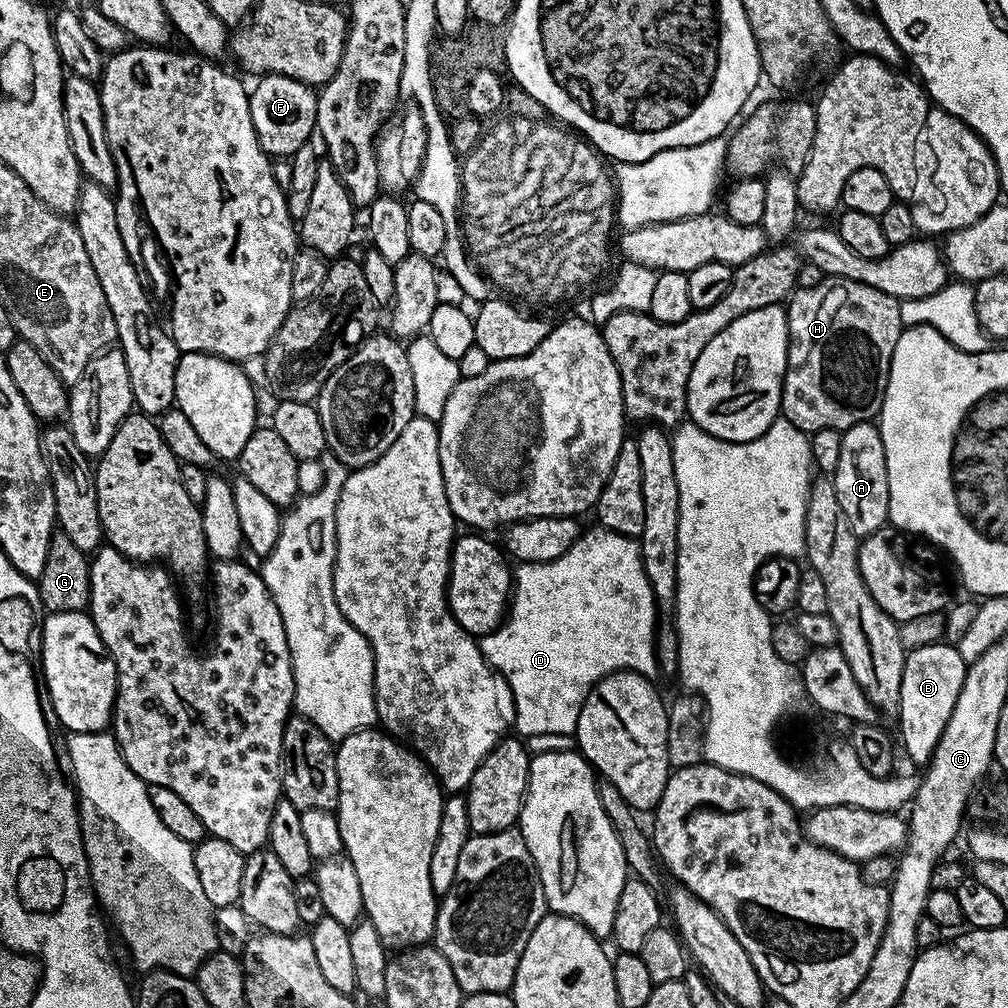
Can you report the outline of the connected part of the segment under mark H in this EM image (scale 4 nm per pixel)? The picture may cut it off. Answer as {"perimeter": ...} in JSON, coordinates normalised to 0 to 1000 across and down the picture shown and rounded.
{"perimeter":[[[827,274],[817,277],[812,284],[791,286],[780,299],[780,309],[782,311],[782,358],[780,359],[780,371],[774,396],[774,408],[777,416],[788,419],[788,423],[792,423],[792,427],[803,431],[820,425],[836,427],[848,421],[868,418],[873,412],[873,404],[879,391],[879,383],[883,375],[883,359],[887,355],[887,343],[891,343],[891,335],[898,324],[893,314],[893,299],[883,292],[875,292],[875,288],[867,288],[867,284],[859,284],[855,280],[847,280],[843,276]]]}

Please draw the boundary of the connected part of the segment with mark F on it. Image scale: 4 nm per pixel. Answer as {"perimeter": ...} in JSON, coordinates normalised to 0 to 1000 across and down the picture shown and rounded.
{"perimeter":[[[263,73],[253,82],[246,93],[246,104],[256,141],[268,157],[289,157],[313,131],[314,88],[280,73]]]}

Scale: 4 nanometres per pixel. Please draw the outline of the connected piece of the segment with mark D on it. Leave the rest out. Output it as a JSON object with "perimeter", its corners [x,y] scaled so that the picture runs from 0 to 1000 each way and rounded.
{"perimeter":[[[588,522],[571,535],[569,542],[558,550],[550,558],[538,558],[537,560],[516,560],[510,567],[510,578],[506,592],[506,602],[502,608],[502,614],[496,622],[492,623],[484,631],[475,632],[474,638],[478,649],[484,655],[484,659],[506,681],[510,700],[512,701],[511,725],[517,731],[524,730],[563,730],[570,727],[573,720],[573,708],[585,688],[585,685],[597,673],[601,673],[607,667],[632,667],[634,671],[650,672],[653,667],[651,657],[651,624],[653,622],[653,600],[649,593],[649,585],[645,585],[645,577],[641,573],[641,565],[637,562],[634,539],[628,533],[618,532],[607,528],[604,524]]]}

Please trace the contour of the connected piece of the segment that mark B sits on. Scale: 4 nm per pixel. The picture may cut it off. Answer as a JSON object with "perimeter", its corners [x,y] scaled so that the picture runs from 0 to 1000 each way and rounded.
{"perimeter":[[[939,637],[916,639],[898,650],[895,686],[892,689],[893,732],[900,750],[912,760],[920,759],[925,753],[935,724],[945,707],[946,697],[956,680],[959,660],[951,644]]]}

